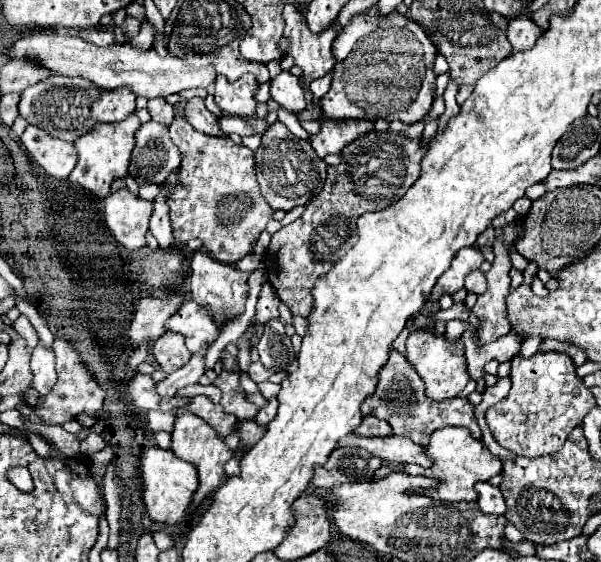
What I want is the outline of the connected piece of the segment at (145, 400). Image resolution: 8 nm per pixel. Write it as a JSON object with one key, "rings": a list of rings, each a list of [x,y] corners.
{"rings":[[[135,373],[129,383],[127,383],[127,391],[131,401],[137,405],[137,409],[157,409],[157,411],[171,411],[175,407],[181,407],[183,403],[187,403],[185,397],[159,397],[155,391],[155,381],[151,379],[151,375],[141,375]]]}

